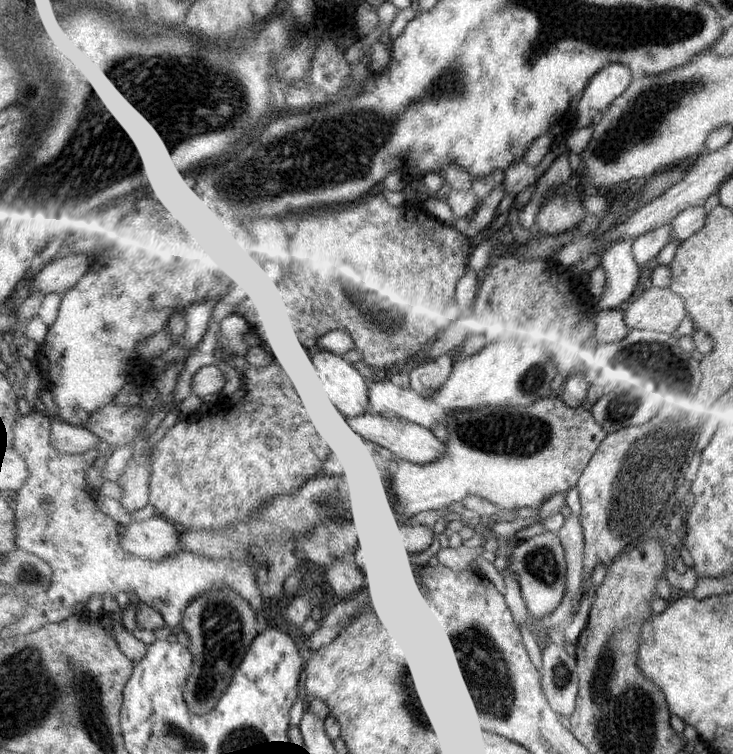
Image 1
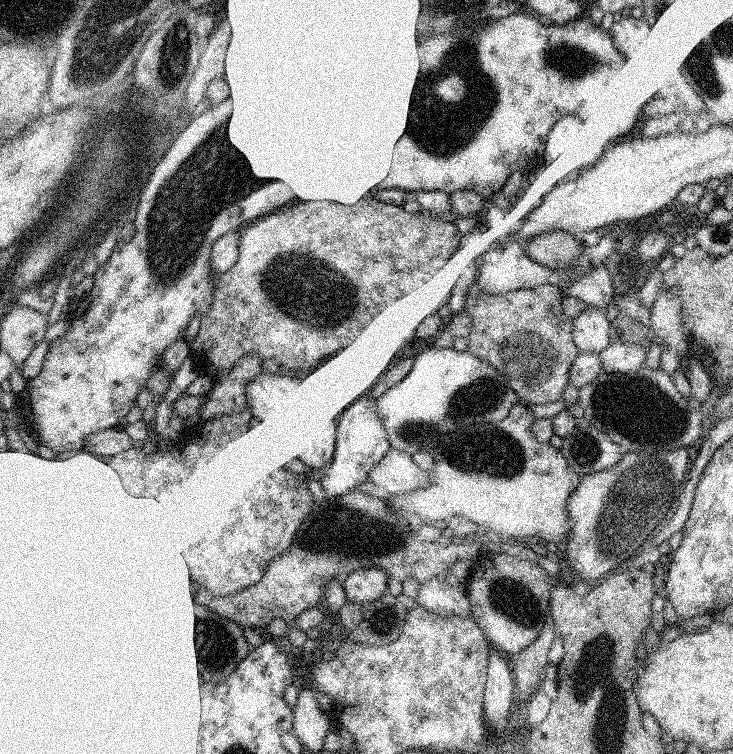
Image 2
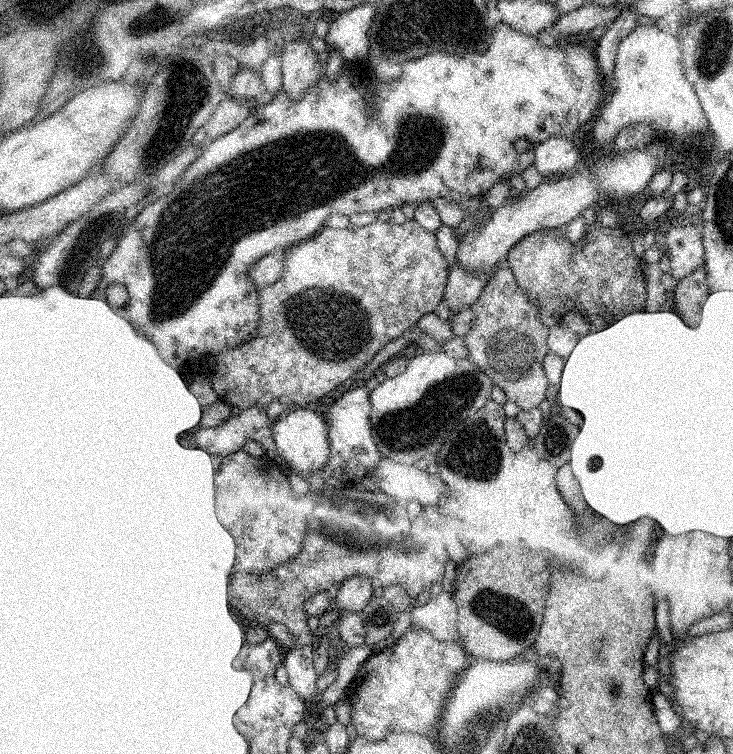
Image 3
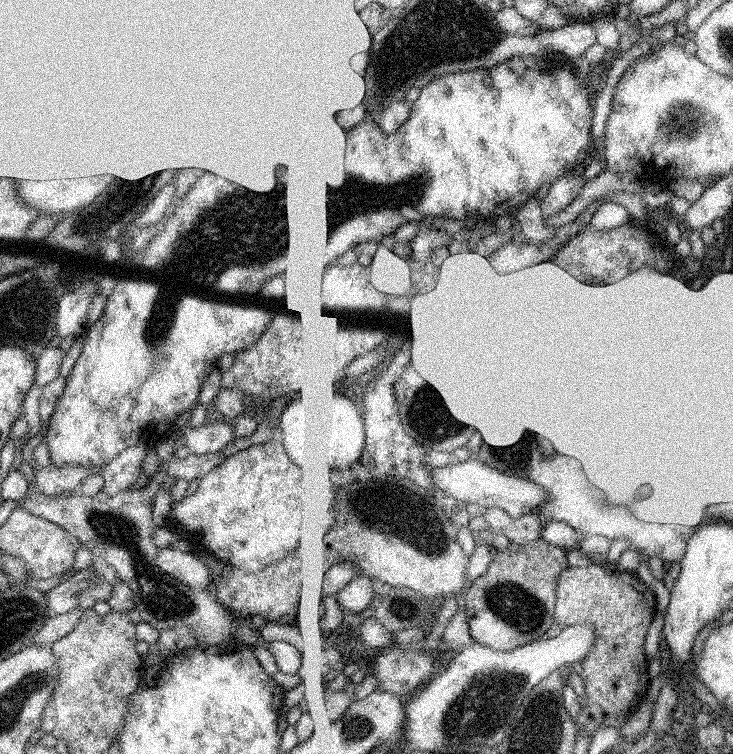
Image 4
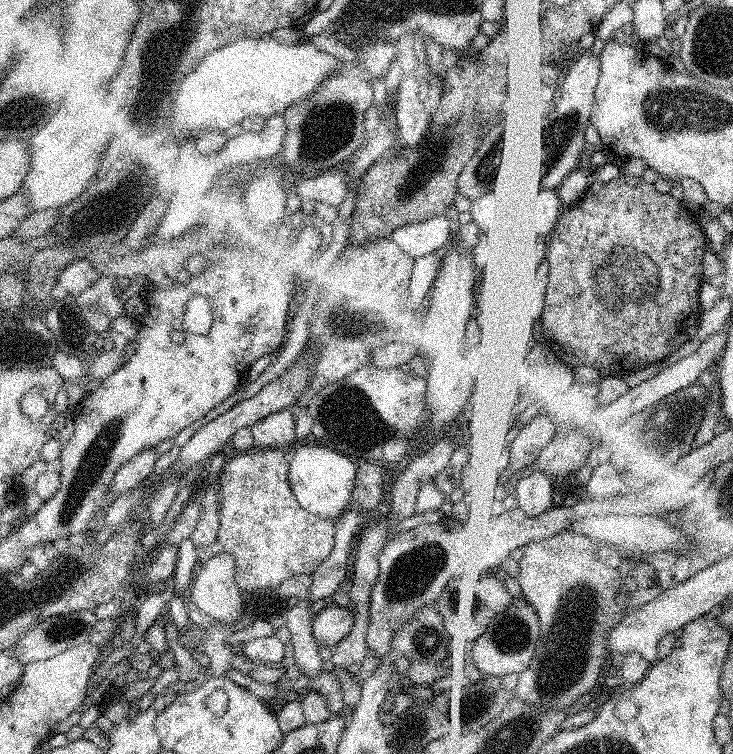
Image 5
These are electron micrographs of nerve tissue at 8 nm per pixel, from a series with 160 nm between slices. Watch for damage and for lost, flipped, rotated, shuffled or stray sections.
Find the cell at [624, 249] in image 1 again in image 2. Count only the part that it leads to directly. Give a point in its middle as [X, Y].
[591, 329]

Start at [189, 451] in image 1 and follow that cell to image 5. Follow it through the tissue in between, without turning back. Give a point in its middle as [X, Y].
[274, 538]

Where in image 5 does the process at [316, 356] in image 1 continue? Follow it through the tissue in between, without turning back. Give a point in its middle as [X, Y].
[323, 480]

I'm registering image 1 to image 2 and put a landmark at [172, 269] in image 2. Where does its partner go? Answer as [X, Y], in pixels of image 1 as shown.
[239, 233]

